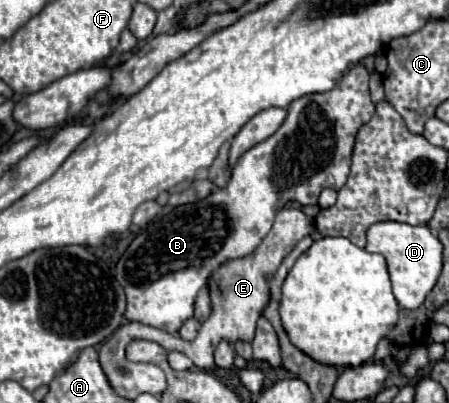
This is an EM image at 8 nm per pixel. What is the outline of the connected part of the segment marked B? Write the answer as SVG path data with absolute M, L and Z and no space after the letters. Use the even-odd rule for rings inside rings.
M362 65L352 67L352 69L342 77L342 81L336 85L336 89L332 89L332 91L328 91L328 93L312 93L312 95L306 95L306 97L296 99L296 101L288 107L288 117L286 117L286 121L282 123L282 127L280 127L272 137L268 137L266 141L254 145L252 149L248 149L248 151L238 159L238 163L236 163L234 169L232 169L230 183L228 183L224 189L216 189L212 195L208 195L208 197L202 199L202 201L196 201L196 203L190 203L190 205L182 205L182 207L174 207L174 209L168 211L166 215L162 215L162 217L158 217L156 221L152 221L152 223L150 223L150 225L128 245L128 249L124 251L124 255L120 257L120 261L116 263L116 281L124 287L126 303L128 303L126 313L124 313L126 319L128 319L128 321L138 321L138 323L144 323L144 325L150 325L150 327L156 327L156 329L166 329L168 333L176 333L176 331L182 327L182 323L184 323L186 319L194 317L194 301L196 301L196 295L198 295L200 287L208 283L210 275L212 275L222 263L226 263L226 261L230 261L230 259L240 259L240 257L252 255L254 249L260 245L260 241L268 235L268 231L270 231L270 227L272 227L272 221L274 221L274 215L278 213L278 209L282 209L282 207L284 207L286 203L290 203L290 201L298 201L300 205L316 205L316 203L318 203L318 195L320 195L322 189L330 187L330 189L338 191L338 189L344 187L344 183L346 183L346 179L348 179L348 173L350 173L350 157L352 157L354 137L356 137L358 129L360 129L364 123L370 121L372 113L374 113L374 103L370 101L370 91L368 91L368 71L366 71Z

